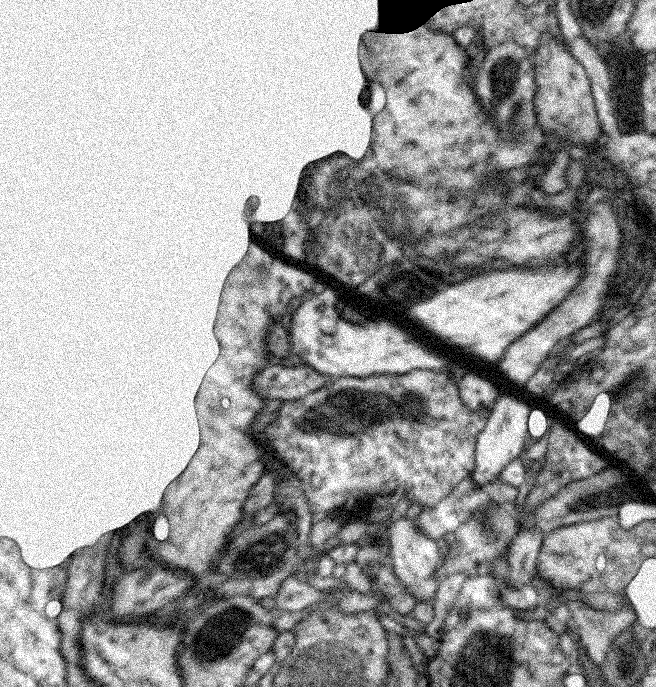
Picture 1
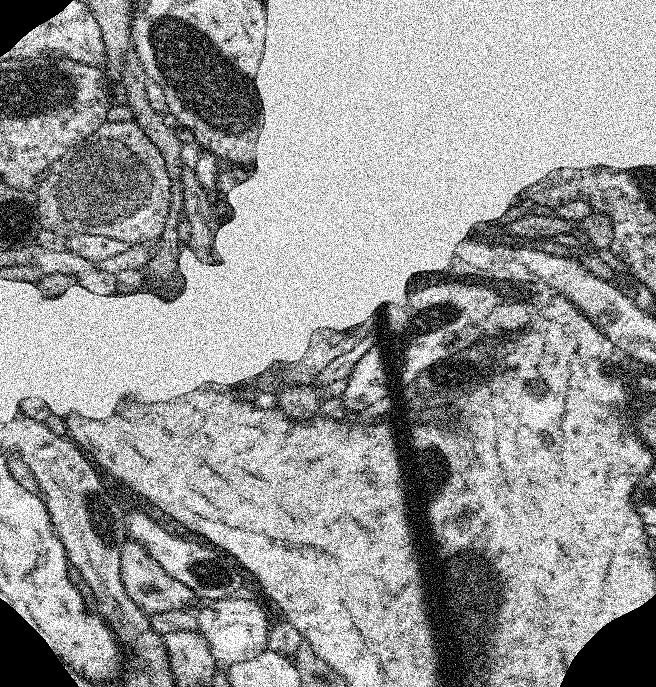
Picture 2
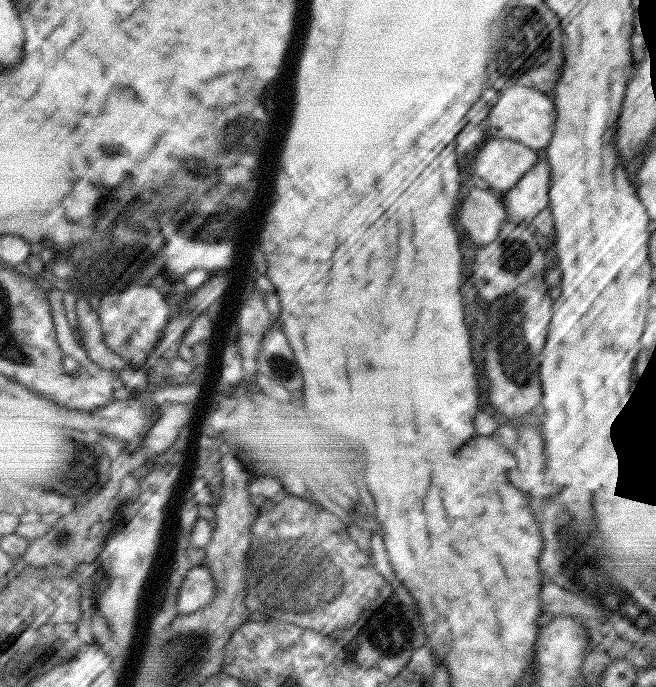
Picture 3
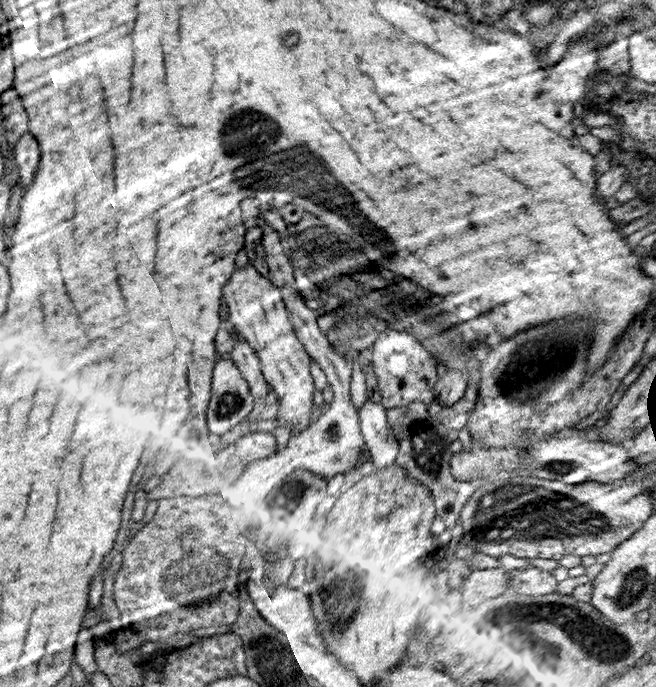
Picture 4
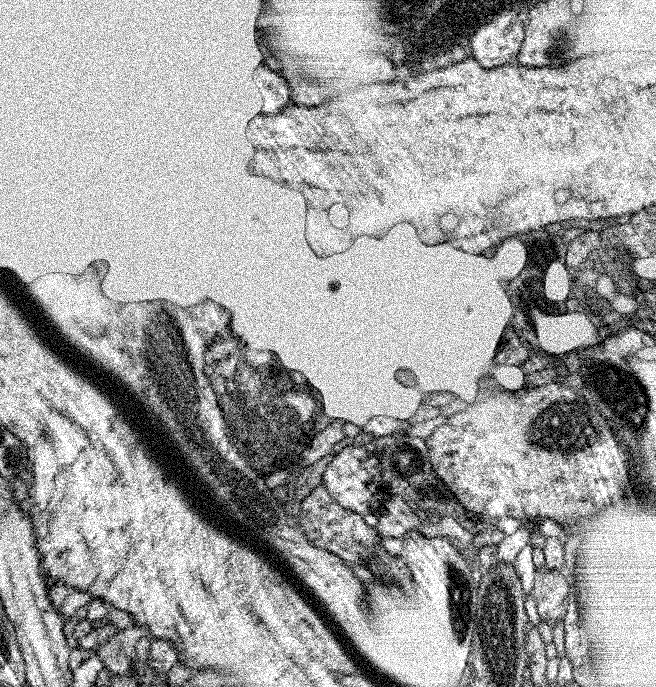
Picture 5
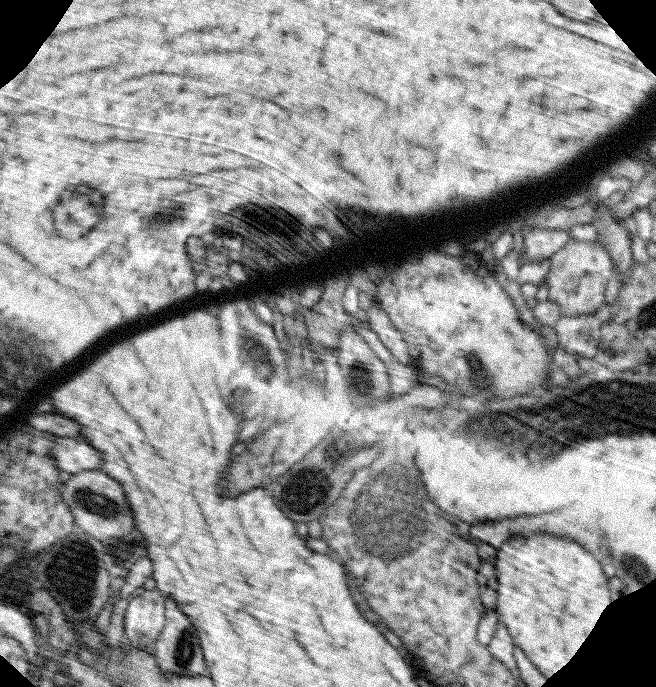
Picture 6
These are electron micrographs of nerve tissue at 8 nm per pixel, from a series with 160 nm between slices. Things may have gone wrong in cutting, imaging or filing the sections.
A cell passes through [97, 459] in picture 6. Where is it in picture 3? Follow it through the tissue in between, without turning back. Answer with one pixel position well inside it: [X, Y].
[529, 197]

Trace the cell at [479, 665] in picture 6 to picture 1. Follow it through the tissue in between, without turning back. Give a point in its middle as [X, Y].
[338, 670]

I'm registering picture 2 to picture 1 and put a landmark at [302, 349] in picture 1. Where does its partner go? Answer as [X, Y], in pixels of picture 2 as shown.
[332, 410]

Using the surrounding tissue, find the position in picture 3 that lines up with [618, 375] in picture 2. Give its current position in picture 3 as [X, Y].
[49, 44]

